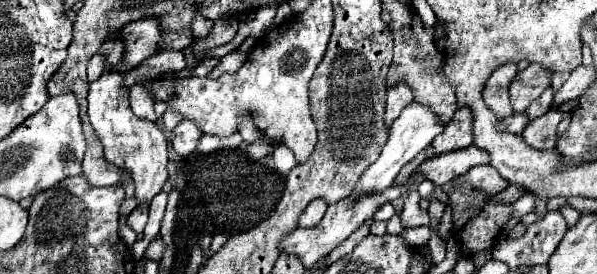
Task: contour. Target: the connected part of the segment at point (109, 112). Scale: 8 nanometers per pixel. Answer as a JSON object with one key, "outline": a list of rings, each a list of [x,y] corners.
{"outline":[[[117,33],[111,35],[101,47],[101,53],[105,55],[105,71],[89,87],[89,97],[87,97],[89,121],[105,147],[107,161],[117,167],[129,169],[131,177],[135,181],[137,201],[149,203],[163,189],[163,185],[167,181],[167,137],[165,137],[163,129],[157,127],[157,123],[141,119],[131,111],[129,89],[123,87],[125,73],[113,71],[113,67],[117,63],[121,63],[121,51],[125,51],[125,49],[121,47]]]}

